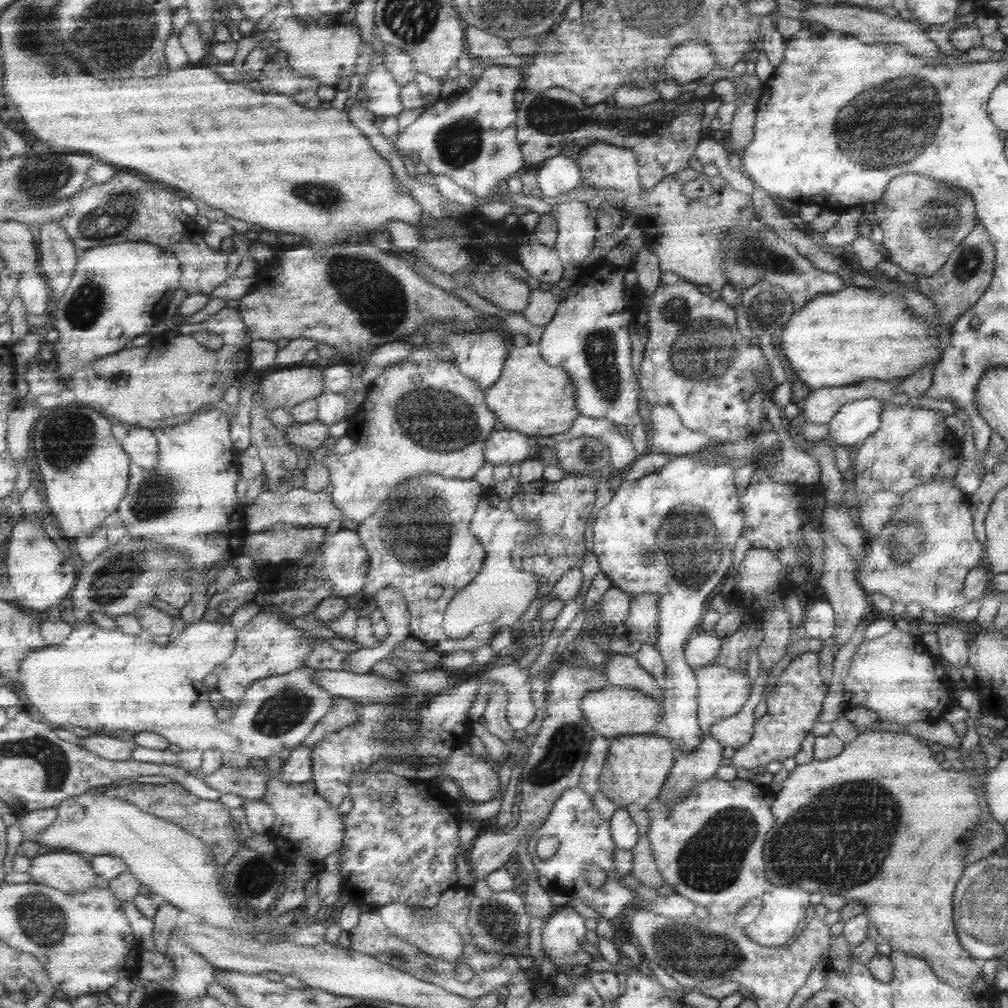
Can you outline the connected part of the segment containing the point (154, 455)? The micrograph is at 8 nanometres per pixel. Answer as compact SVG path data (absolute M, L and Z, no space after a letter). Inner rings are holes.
M136 426L123 440L123 445L132 462L140 464L146 470L159 467L160 458L163 456L155 429Z

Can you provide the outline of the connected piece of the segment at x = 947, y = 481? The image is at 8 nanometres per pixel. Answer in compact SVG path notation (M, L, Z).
M937 478L900 494L899 499L901 505L880 534L871 541L868 553L864 553L861 558L857 569L861 587L869 595L881 592L891 598L893 603L900 602L904 606L916 603L940 616L951 616L953 610L971 601L962 594L963 584L968 571L978 565L985 554L984 544L974 534L969 494L960 492L953 478Z

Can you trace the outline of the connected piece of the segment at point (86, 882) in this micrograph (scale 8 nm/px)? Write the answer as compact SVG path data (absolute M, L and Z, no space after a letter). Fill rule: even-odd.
M53 850L34 858L29 874L31 882L55 887L66 894L88 892L106 884L90 857L71 851Z

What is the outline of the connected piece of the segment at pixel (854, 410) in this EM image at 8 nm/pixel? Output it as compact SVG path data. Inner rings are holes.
M862 398L843 404L828 423L827 438L840 446L860 446L881 421L882 403L877 398Z

